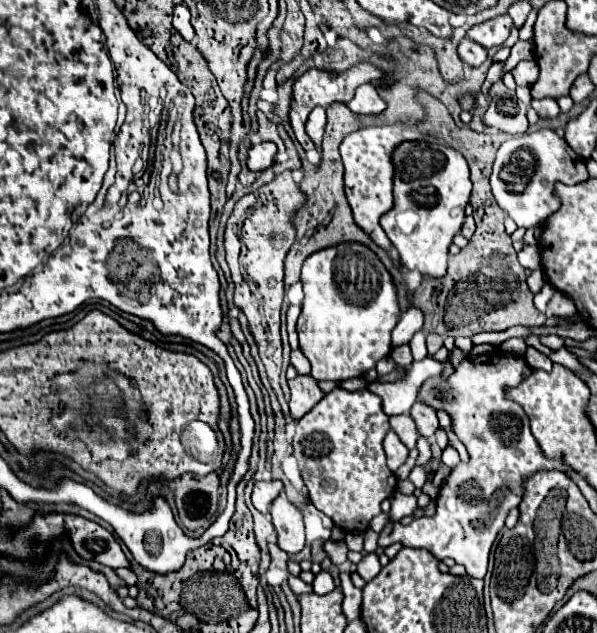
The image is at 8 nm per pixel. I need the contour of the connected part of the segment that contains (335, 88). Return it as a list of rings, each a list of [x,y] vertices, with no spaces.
[[[367,63],[357,65],[357,67],[351,67],[351,69],[345,71],[345,73],[327,73],[327,71],[319,71],[319,69],[309,69],[307,73],[303,73],[303,75],[295,81],[295,85],[293,85],[293,105],[291,105],[291,113],[289,113],[289,117],[291,117],[291,127],[293,127],[293,131],[295,131],[295,137],[297,137],[297,141],[305,147],[305,151],[315,147],[313,141],[307,139],[307,133],[303,133],[305,121],[307,121],[309,113],[311,113],[315,107],[329,107],[333,101],[349,101],[349,99],[353,99],[355,89],[357,89],[359,85],[379,80],[379,77],[381,77],[381,71],[375,69],[373,65],[367,65]]]

